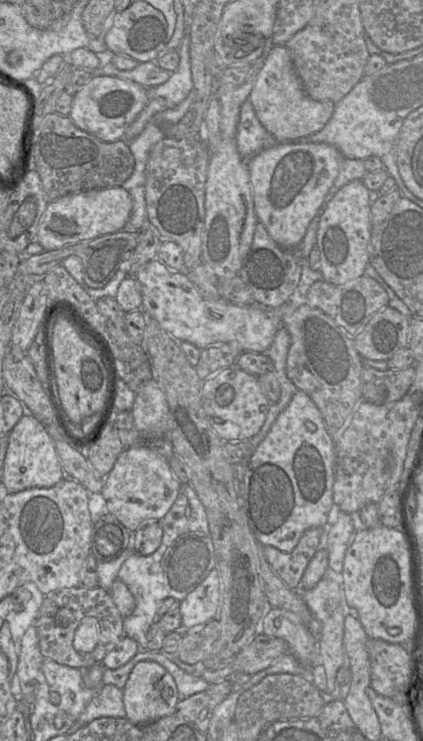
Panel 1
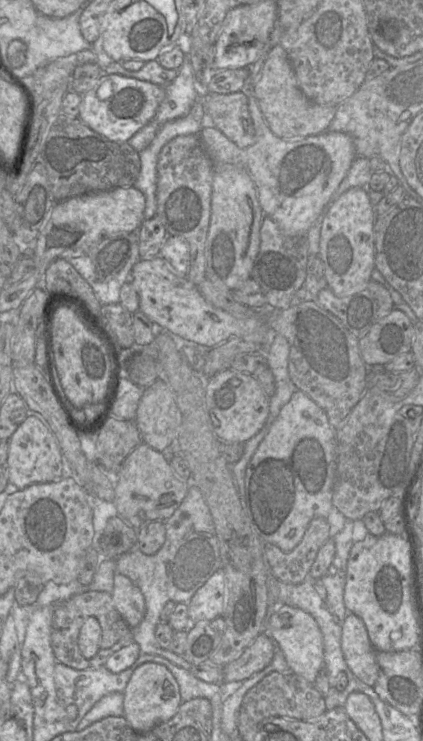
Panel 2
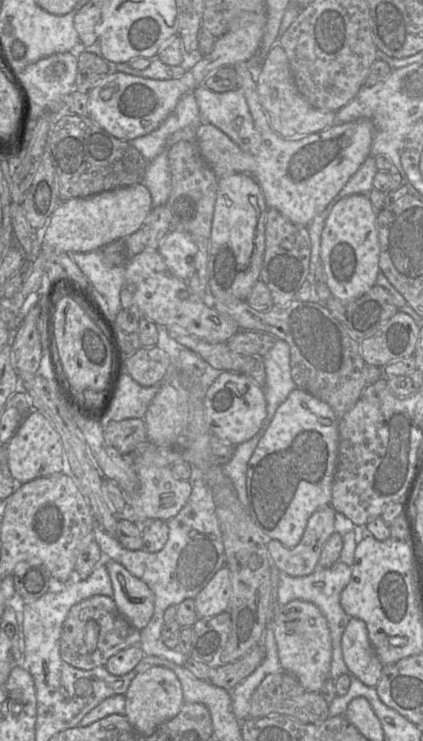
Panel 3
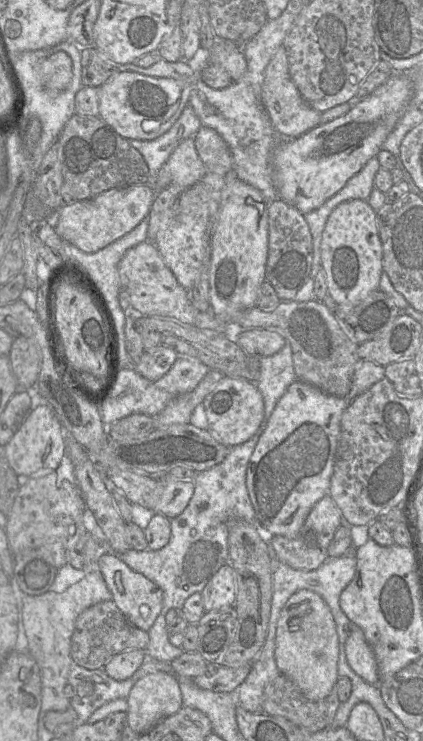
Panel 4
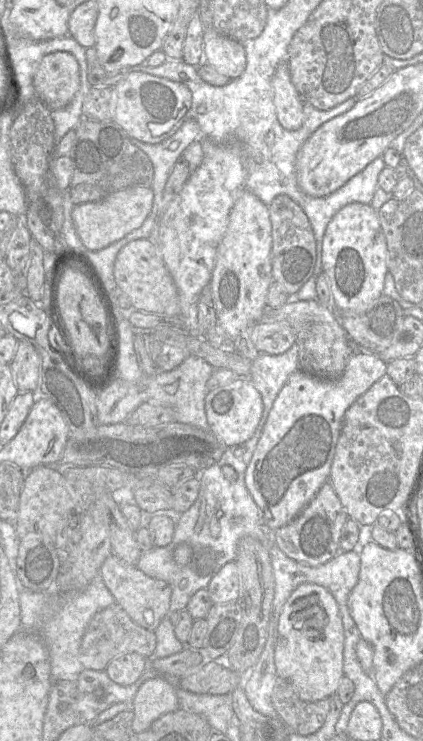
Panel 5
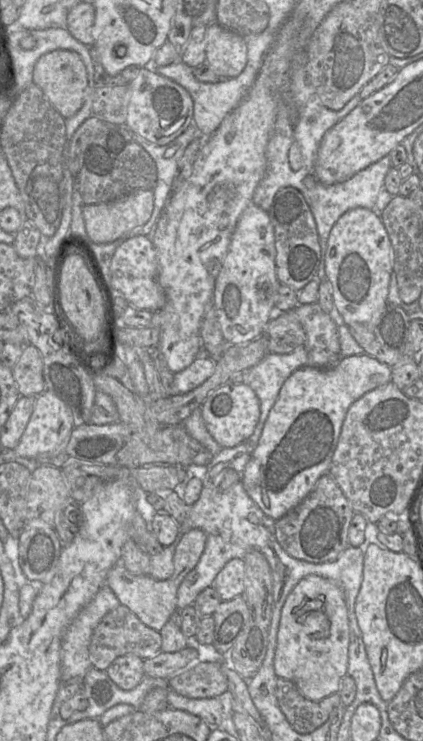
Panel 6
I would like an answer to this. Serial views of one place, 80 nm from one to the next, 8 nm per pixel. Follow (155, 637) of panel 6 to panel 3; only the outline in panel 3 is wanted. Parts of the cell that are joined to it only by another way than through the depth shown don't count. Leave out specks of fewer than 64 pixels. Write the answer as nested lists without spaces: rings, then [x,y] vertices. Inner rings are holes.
[[[95,595],[75,604],[69,611],[62,627],[60,655],[63,662],[82,670],[105,667],[108,659],[121,650],[140,645],[140,630],[133,627],[119,612],[113,598]],[[94,620],[100,627],[98,644],[94,652],[89,652],[85,644],[86,624]]]

